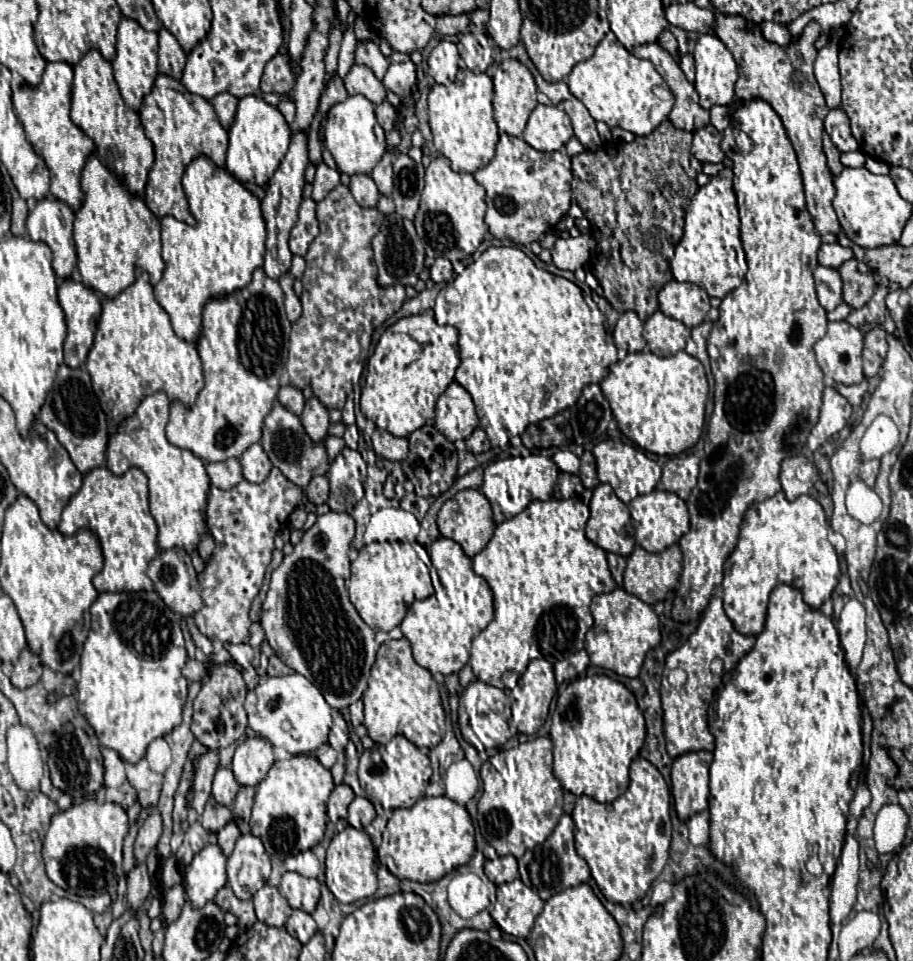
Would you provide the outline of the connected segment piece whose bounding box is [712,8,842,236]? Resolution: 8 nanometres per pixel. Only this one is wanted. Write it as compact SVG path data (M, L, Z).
M714 8L714 34L728 46L732 56L738 64L738 82L736 82L736 98L752 100L762 98L778 112L788 132L788 138L796 150L802 178L804 178L804 192L806 192L806 206L814 220L814 230L818 236L832 234L838 236L840 222L832 208L832 198L836 194L832 184L832 172L826 164L826 156L822 150L822 134L824 134L824 118L830 108L822 100L822 90L814 78L814 60L816 48L812 46L814 40L822 34L822 28L814 24L814 20L802 32L802 40L790 44L786 48L762 40L758 36L758 24L746 20L744 16L726 16Z

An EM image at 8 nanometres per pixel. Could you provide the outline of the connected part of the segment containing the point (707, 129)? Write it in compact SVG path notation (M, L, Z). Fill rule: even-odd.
M706 124L694 132L692 154L700 162L722 162L724 152L720 148L720 142L722 142L722 134L712 124Z

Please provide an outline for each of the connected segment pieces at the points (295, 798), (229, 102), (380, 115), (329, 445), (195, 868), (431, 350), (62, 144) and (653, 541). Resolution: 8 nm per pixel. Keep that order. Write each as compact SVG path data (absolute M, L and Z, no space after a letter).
M290 756L274 762L268 776L256 786L250 832L258 836L270 858L286 858L306 852L322 842L326 832L326 802L334 788L332 774L314 756Z
M218 94L214 100L212 100L212 106L220 118L220 124L228 130L230 124L234 122L234 112L236 112L236 106L238 106L238 98L232 96L232 94Z
M382 102L380 106L376 106L376 118L380 122L380 126L384 128L384 132L390 132L394 126L394 118L396 118L396 108L390 102Z
M328 436L324 446L326 446L328 460L332 462L332 460L334 460L334 456L338 456L338 452L342 452L342 448L344 448L344 440L342 440L342 438L336 438L336 436Z
M208 844L202 852L194 856L188 870L184 872L184 892L186 900L194 908L202 908L214 900L216 892L226 886L226 856L218 844Z
M414 314L394 322L376 344L368 360L368 374L362 386L360 410L378 428L394 436L408 436L434 418L438 396L454 380L460 364L458 330L436 324L432 314Z
M50 62L42 74L42 82L36 88L28 84L20 86L14 94L14 110L18 120L24 126L26 138L32 144L34 152L44 158L50 170L50 194L64 204L70 204L72 210L82 206L82 168L88 156L94 152L94 142L70 120L70 92L72 92L72 66L66 62Z
M652 490L650 494L636 496L630 502L630 512L634 518L636 542L648 552L662 552L670 544L678 542L688 532L690 526L686 502L680 496L674 496L674 492L666 492L666 490Z

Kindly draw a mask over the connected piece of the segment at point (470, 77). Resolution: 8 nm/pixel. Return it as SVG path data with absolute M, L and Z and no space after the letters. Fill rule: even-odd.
M462 68L450 86L434 84L428 94L428 118L436 150L452 162L454 172L476 172L494 158L498 126L492 112L492 78Z

